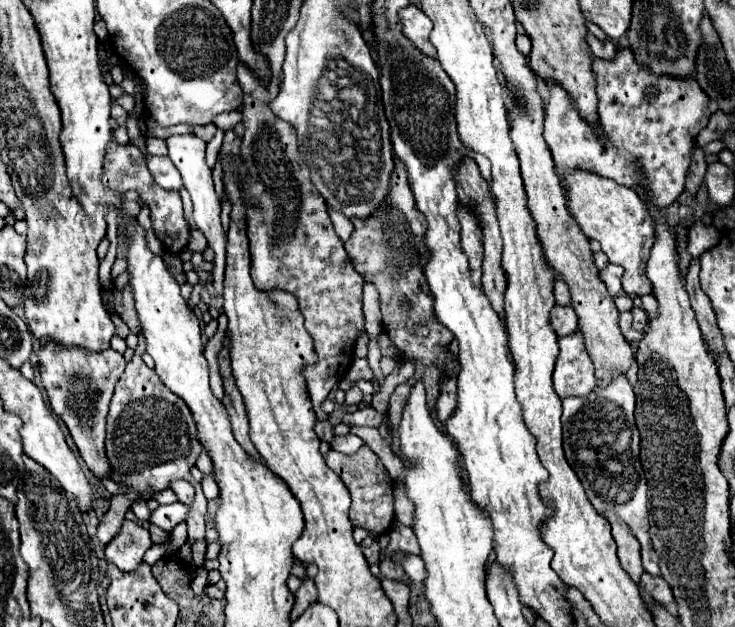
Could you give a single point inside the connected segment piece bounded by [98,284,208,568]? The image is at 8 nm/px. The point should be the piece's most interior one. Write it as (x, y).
(151, 441)

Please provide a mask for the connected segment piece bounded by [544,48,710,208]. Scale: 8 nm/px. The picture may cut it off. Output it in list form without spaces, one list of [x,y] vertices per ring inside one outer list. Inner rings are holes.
[[[630,48],[618,50],[614,60],[594,58],[592,72],[596,78],[600,132],[594,132],[592,126],[588,126],[560,84],[546,80],[550,96],[544,114],[544,138],[552,150],[562,188],[566,190],[564,176],[572,170],[588,170],[634,188],[636,158],[642,166],[642,182],[650,190],[644,198],[650,198],[656,208],[670,206],[684,192],[690,152],[696,144],[698,132],[708,124],[708,96],[704,96],[692,76],[656,76],[648,72],[648,68],[638,66]],[[652,86],[658,88],[658,96],[650,94]]]

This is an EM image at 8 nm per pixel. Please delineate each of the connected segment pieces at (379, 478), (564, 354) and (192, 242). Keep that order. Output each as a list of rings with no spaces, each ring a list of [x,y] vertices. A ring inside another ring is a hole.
[[[362,446],[356,454],[340,454],[336,450],[330,450],[326,454],[326,464],[342,478],[346,484],[350,496],[352,496],[352,508],[350,508],[350,520],[354,526],[372,530],[376,534],[384,534],[390,530],[394,522],[394,500],[392,500],[392,478],[388,476],[386,468],[378,460],[378,456],[368,448]]]
[[[580,330],[558,340],[560,354],[554,368],[554,390],[564,400],[568,396],[588,396],[596,388],[596,376],[592,360],[584,346]]]
[[[192,232],[188,241],[188,248],[194,252],[202,253],[207,247],[207,241],[201,232]]]

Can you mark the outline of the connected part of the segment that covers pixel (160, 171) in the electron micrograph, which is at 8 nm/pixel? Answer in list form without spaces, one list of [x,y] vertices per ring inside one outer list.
[[[146,154],[146,164],[148,164],[150,174],[154,176],[154,180],[162,188],[166,188],[166,190],[180,190],[182,188],[180,172],[178,172],[178,168],[172,164],[172,160],[168,156]]]

